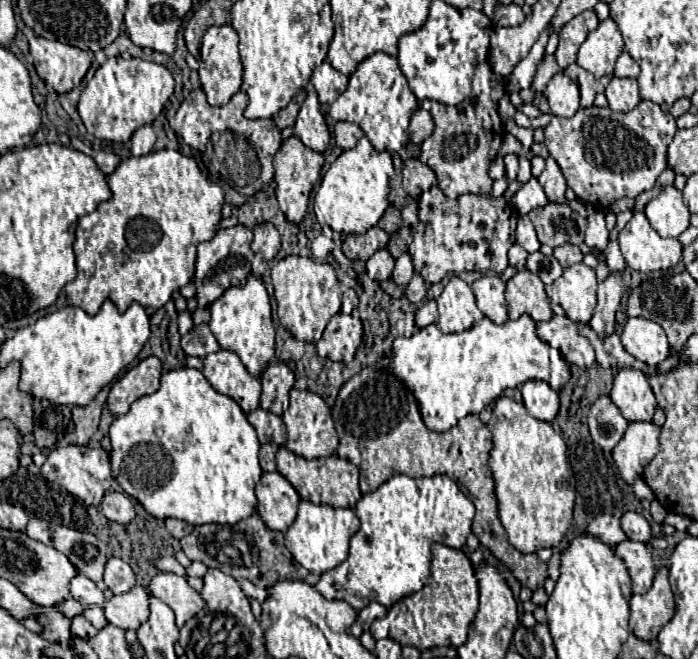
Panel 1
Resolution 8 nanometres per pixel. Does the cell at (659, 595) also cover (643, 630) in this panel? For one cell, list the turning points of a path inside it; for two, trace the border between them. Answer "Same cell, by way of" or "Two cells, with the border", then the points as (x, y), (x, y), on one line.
Same cell, by way of (650, 612)

